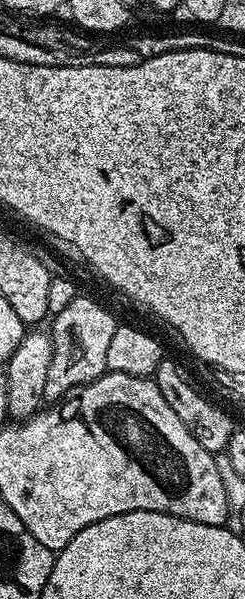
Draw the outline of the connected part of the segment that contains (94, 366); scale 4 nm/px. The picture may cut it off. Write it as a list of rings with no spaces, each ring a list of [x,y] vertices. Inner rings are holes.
[[[78,295],[60,313],[51,318],[52,358],[50,371],[46,374],[45,398],[56,403],[65,395],[81,385],[89,385],[103,373],[109,372],[106,367],[106,350],[110,347],[110,335],[114,335],[118,321],[104,305],[99,305],[92,297]]]

